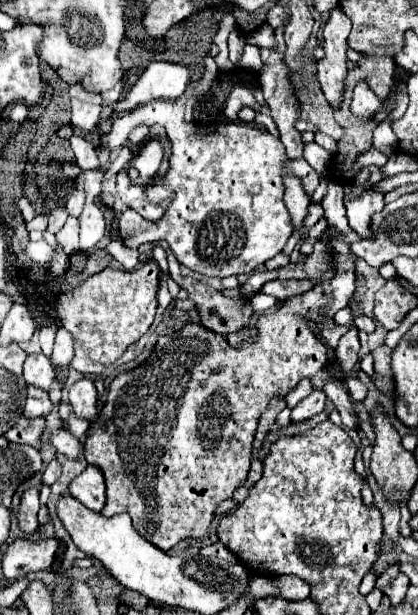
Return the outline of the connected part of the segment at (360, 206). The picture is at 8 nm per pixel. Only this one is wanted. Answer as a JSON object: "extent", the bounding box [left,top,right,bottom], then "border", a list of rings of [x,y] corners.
{"extent":[344,191,384,237],"border":[[[344,191],[344,203],[346,203],[346,213],[348,213],[348,223],[350,227],[360,235],[360,237],[370,237],[370,217],[376,211],[382,211],[384,207],[384,193],[380,191],[364,191],[362,195],[354,197],[352,191]]]}

